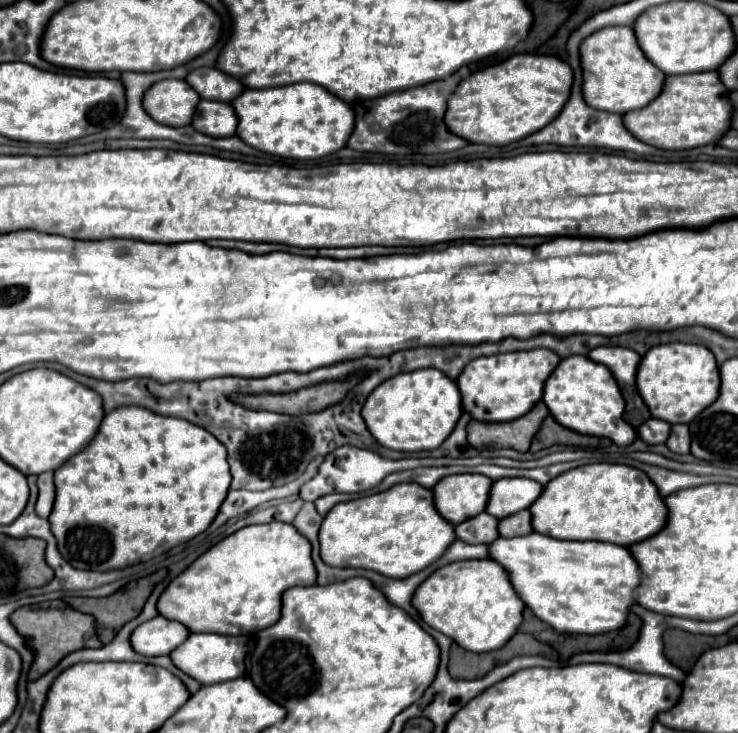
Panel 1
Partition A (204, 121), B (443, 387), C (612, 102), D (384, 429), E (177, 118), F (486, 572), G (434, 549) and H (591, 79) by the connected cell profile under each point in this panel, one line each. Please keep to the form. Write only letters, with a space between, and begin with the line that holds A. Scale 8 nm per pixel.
A
B D
C H
E
F
G

